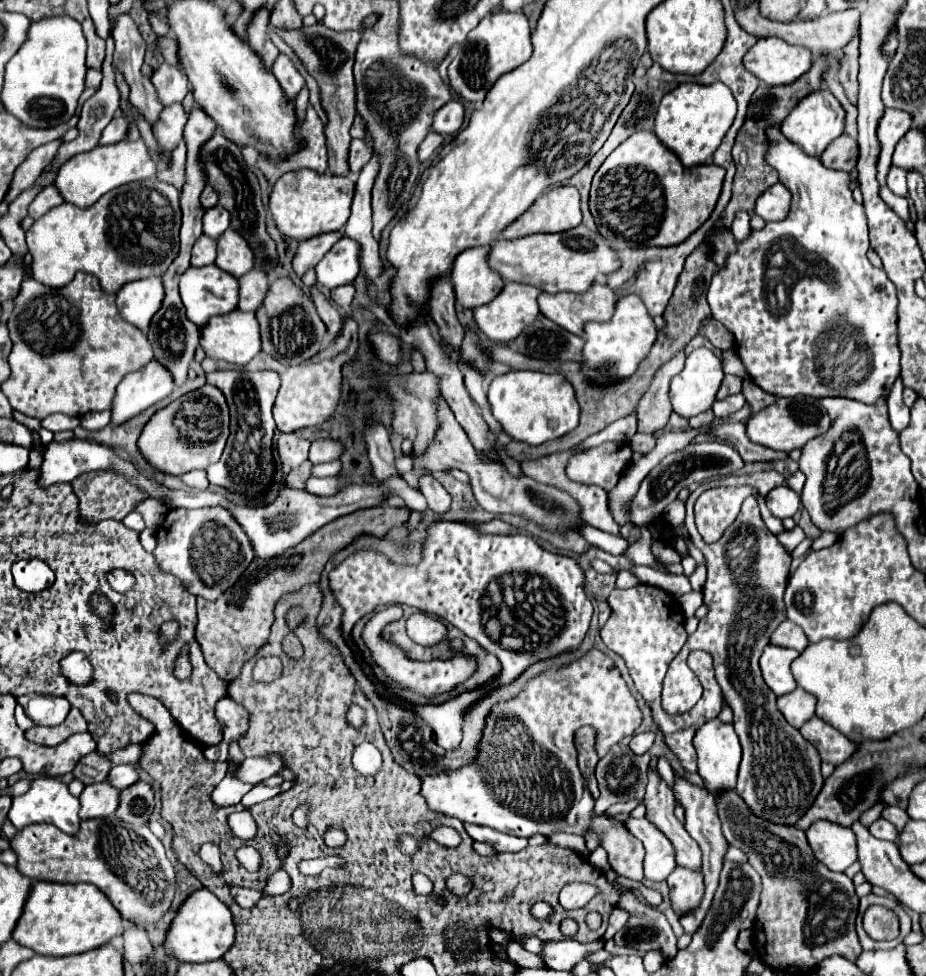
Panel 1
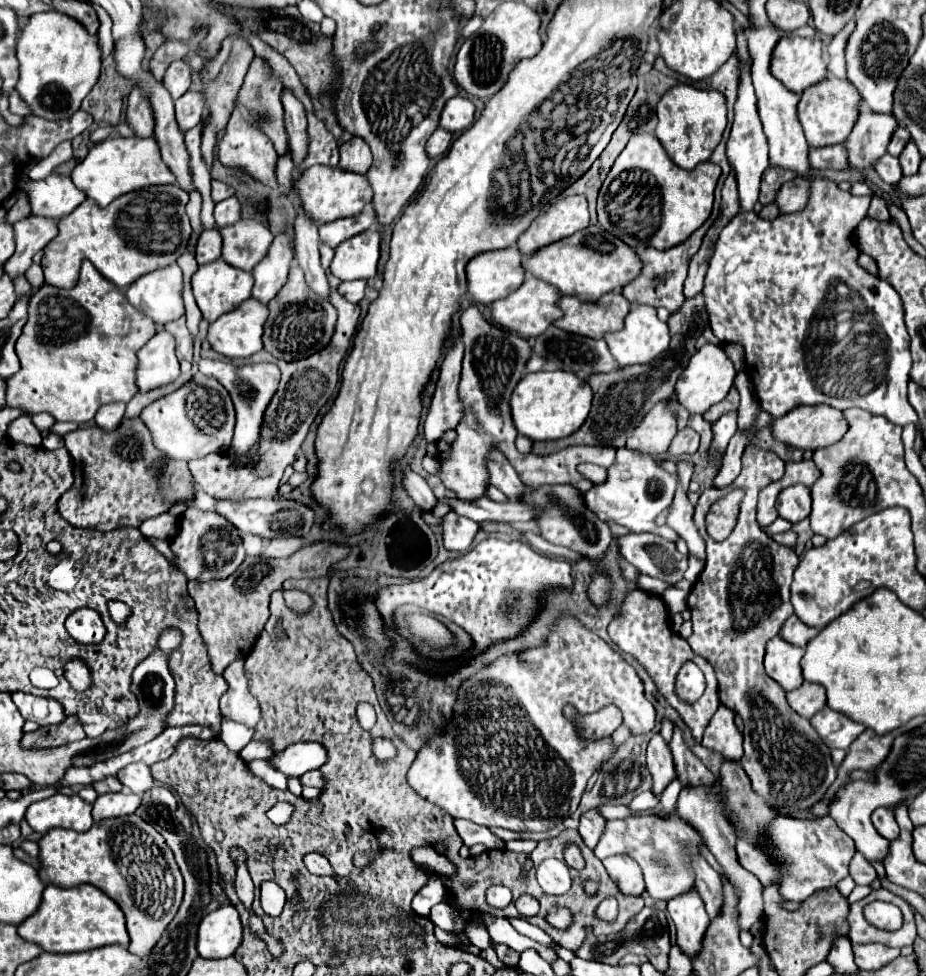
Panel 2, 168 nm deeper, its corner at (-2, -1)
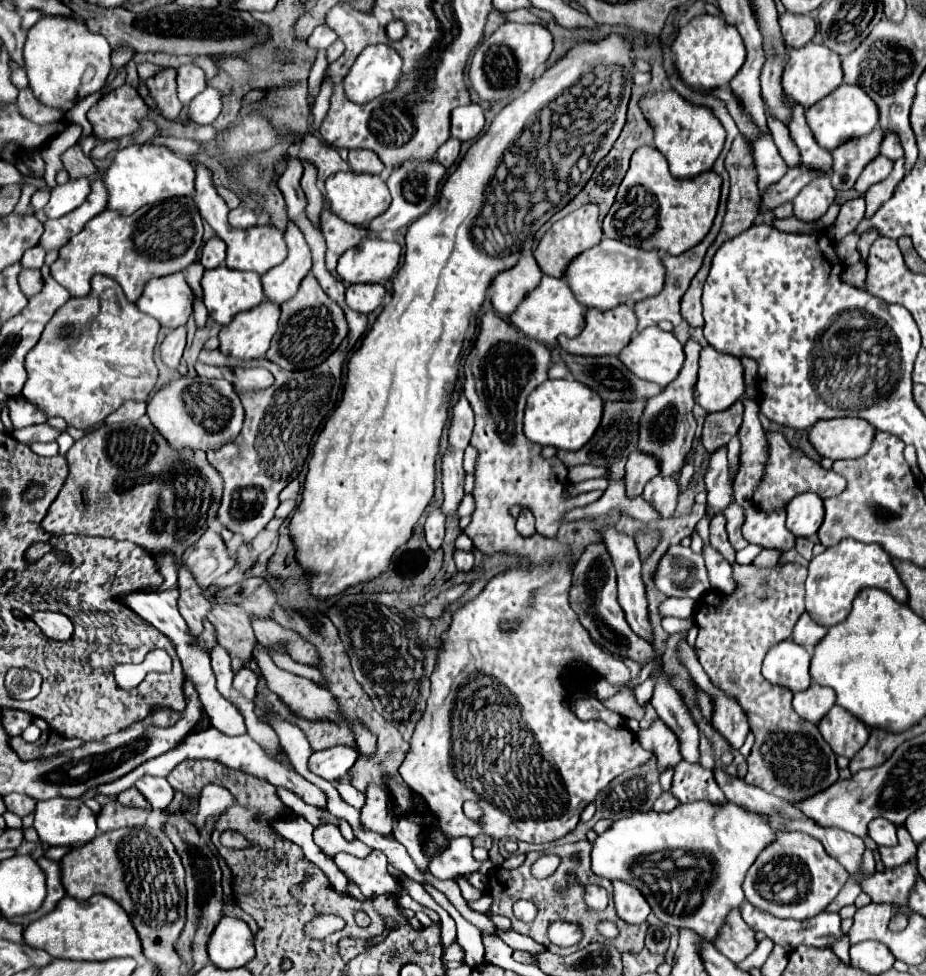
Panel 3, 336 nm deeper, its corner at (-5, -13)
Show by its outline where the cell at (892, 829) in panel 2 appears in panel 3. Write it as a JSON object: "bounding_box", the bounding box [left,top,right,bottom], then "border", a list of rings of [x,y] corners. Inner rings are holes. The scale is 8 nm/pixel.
{"bounding_box":[869,818,897,846],"border":[[[875,818],[869,824],[869,836],[877,842],[877,846],[895,846],[897,844],[895,824],[891,824],[885,818]]]}

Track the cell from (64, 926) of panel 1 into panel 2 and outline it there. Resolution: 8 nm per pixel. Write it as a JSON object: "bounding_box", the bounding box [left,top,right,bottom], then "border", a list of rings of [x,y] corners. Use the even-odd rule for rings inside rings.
{"bounding_box":[18,884,130,952],"border":[[[48,884],[38,910],[18,924],[18,934],[24,940],[40,944],[46,952],[84,952],[108,944],[130,944],[124,912],[100,888],[82,884],[80,888],[60,888]]]}

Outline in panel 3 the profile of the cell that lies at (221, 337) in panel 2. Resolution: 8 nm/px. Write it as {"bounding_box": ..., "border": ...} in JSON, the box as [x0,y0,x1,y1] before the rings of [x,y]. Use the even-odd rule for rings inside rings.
{"bounding_box":[219,300,279,360],"border":[[[265,300],[261,306],[247,310],[245,314],[237,314],[231,324],[223,326],[219,332],[219,350],[225,356],[233,356],[239,360],[263,358],[273,334],[277,332],[279,306]]]}

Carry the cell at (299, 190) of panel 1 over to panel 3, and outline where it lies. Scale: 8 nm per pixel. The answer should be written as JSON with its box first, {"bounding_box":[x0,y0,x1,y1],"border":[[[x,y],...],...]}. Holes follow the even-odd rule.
{"bounding_box":[325,172,391,226],"border":[[[337,172],[325,180],[325,200],[327,206],[345,222],[361,226],[367,224],[371,218],[383,214],[383,210],[389,206],[391,196],[387,190],[387,184],[383,176],[371,176],[371,174],[353,174],[353,172]]]}

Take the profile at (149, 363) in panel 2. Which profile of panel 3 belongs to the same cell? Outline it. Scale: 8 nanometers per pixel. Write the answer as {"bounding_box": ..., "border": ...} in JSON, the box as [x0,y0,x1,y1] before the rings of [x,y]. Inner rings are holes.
{"bounding_box":[159,326,185,370],"border":[[[185,326],[173,330],[173,332],[163,340],[163,344],[159,346],[159,358],[161,358],[161,362],[163,362],[167,368],[177,370],[179,360],[181,360],[181,356],[183,356],[183,350],[185,350]]]}

